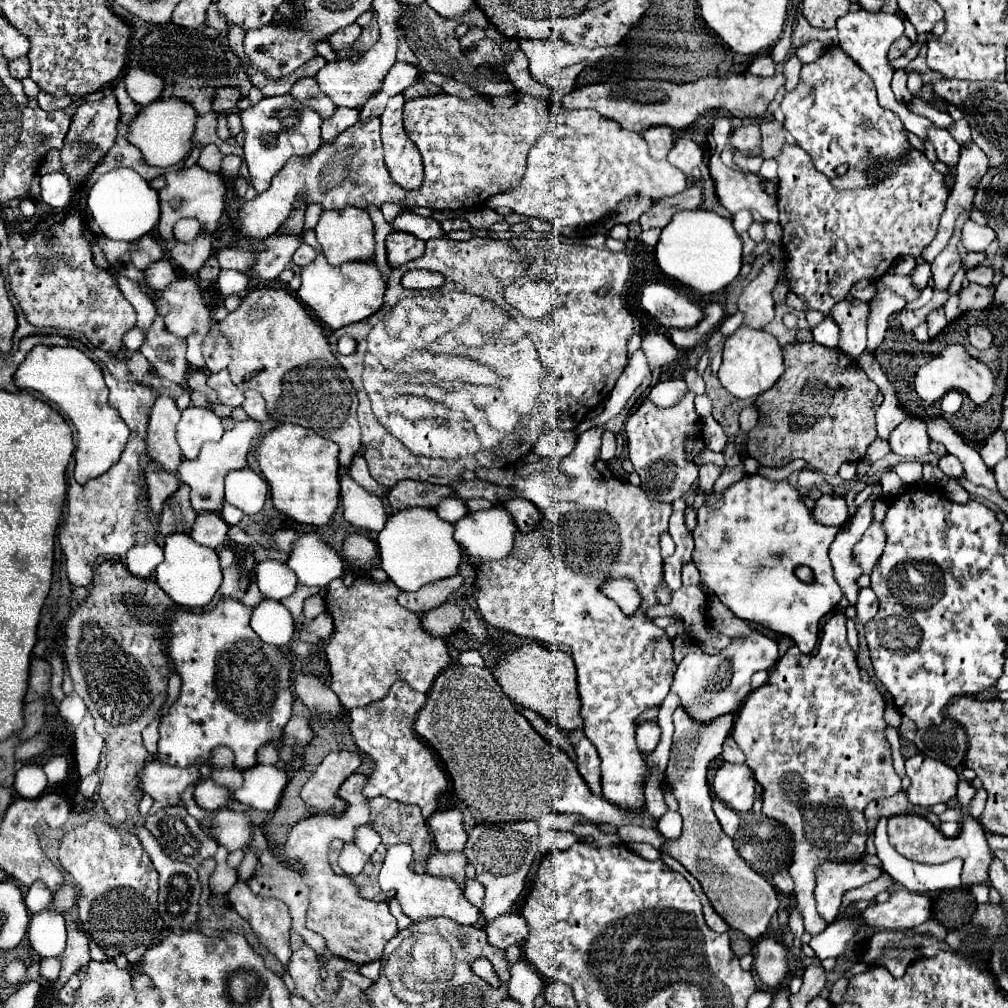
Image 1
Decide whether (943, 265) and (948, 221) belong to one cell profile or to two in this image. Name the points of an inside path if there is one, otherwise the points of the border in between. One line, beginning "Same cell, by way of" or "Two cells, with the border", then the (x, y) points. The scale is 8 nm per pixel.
Two cells, with the border (931, 264), (948, 246), (948, 243), (954, 236), (956, 221), (967, 212), (970, 212)

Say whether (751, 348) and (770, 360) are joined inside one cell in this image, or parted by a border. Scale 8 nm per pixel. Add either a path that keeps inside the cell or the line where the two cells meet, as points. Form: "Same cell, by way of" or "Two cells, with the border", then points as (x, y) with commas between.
Same cell, by way of (760, 355)

